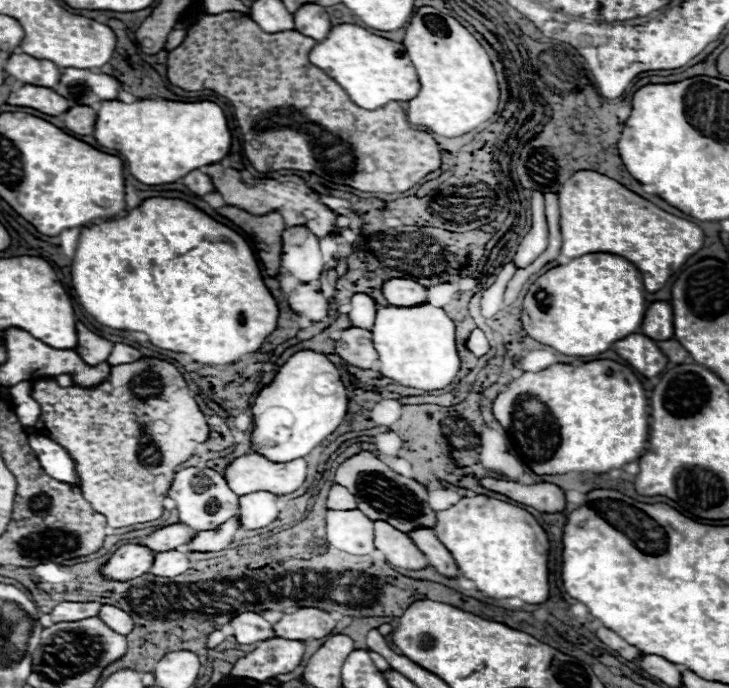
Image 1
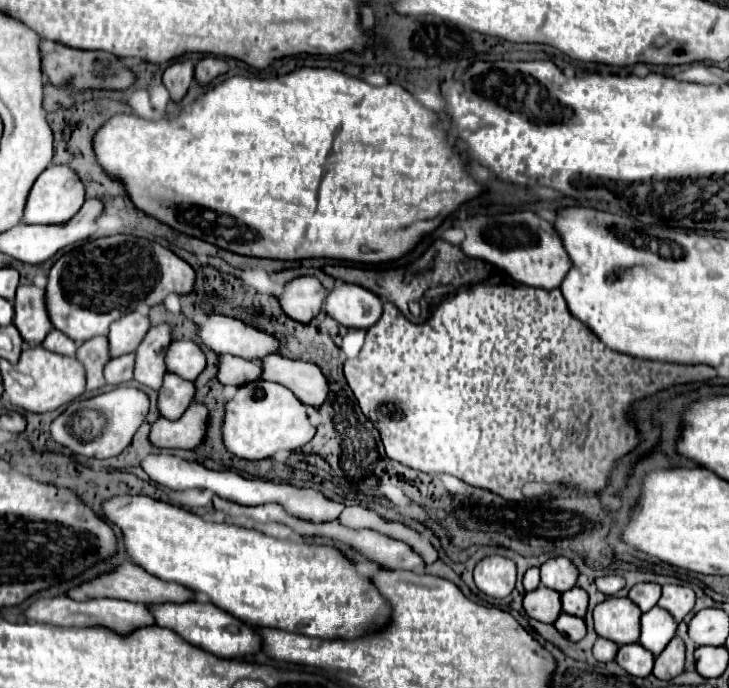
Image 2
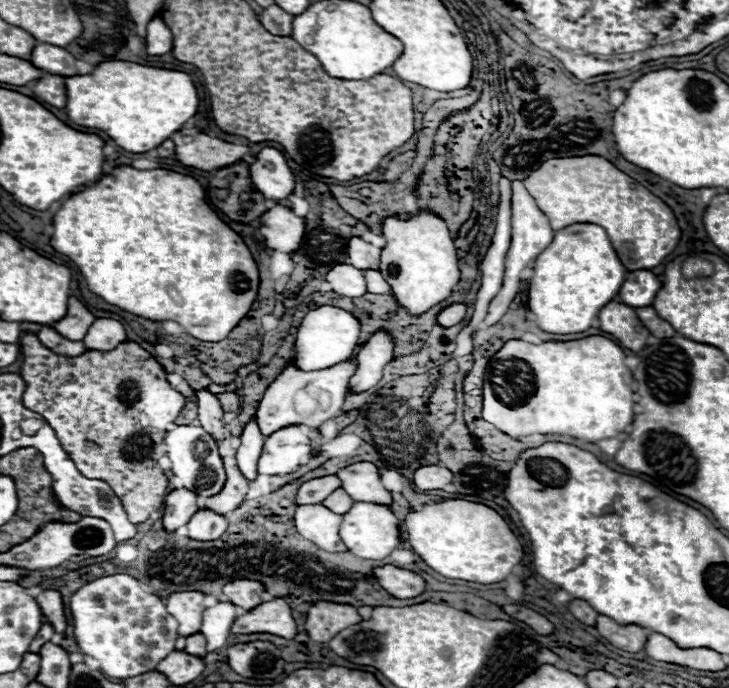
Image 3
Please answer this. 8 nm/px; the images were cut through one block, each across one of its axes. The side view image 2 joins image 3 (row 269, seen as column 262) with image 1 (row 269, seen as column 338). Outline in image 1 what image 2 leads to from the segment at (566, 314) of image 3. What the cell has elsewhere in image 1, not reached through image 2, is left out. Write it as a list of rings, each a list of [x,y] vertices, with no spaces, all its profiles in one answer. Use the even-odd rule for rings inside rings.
[[[586,254],[540,276],[522,304],[522,324],[530,338],[566,356],[594,356],[614,342],[640,332],[646,312],[640,270],[616,254]]]

